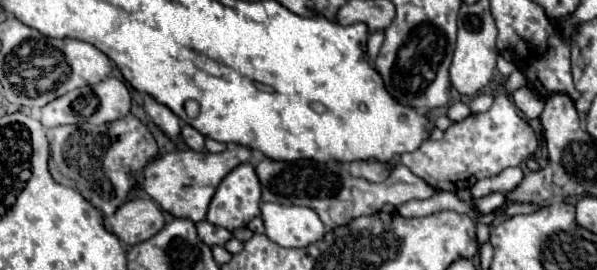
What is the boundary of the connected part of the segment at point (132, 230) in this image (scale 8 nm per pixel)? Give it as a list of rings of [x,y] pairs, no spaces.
[[[151,198],[129,200],[113,216],[105,218],[105,226],[131,246],[155,236],[163,224],[165,216]]]

